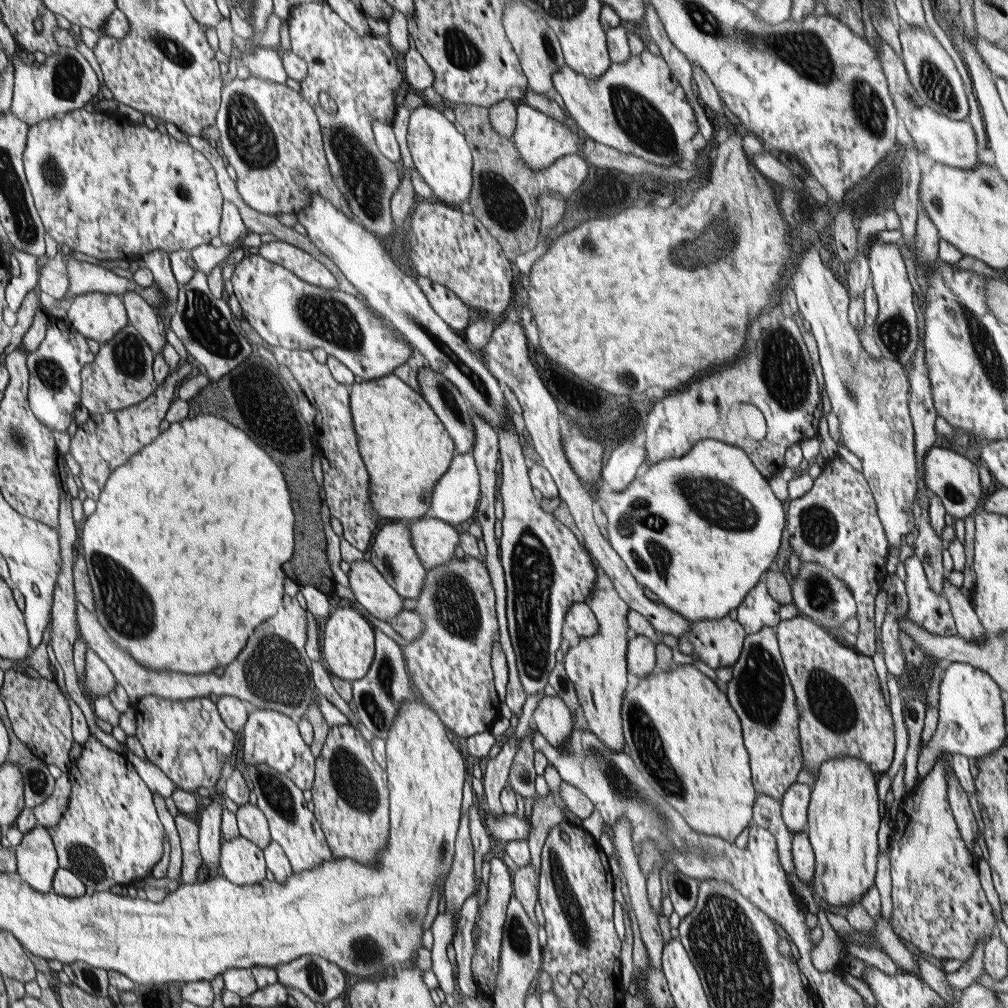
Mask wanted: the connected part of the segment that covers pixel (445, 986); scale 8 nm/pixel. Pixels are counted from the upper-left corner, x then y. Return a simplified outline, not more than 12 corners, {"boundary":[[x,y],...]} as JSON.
{"boundary":[[461,814],[455,856],[443,880],[443,914],[433,916],[431,970],[439,994],[451,994],[447,944],[453,918],[479,894],[467,814]]}

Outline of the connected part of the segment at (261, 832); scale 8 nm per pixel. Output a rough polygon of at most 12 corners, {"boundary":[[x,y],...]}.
{"boundary":[[251,800],[237,806],[235,818],[243,838],[269,846],[271,834],[265,816]]}

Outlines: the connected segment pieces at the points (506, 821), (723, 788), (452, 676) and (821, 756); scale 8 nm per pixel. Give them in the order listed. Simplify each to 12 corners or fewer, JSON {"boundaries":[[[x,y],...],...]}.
{"boundaries":[[[523,814],[485,816],[495,840],[519,842],[531,832],[531,818]],[[691,664],[625,692],[641,778],[691,830],[753,822],[741,720]],[[471,554],[427,568],[401,648],[457,738],[499,716],[495,590]],[[805,616],[775,628],[801,770],[885,774],[895,736],[871,658]]]}

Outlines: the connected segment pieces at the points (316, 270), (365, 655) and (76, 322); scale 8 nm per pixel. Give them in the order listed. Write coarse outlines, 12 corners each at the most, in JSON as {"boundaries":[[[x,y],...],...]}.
{"boundaries":[[[283,240],[253,252],[319,288],[335,290],[335,276],[315,256]],[[341,604],[325,618],[321,656],[347,682],[373,658],[371,626]],[[93,292],[69,304],[67,322],[97,344],[127,324],[123,300]]]}

